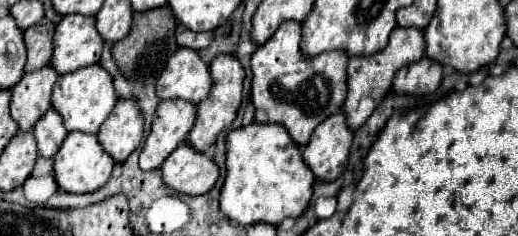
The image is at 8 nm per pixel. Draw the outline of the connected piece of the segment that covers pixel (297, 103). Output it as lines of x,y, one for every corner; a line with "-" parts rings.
286,21
278,27
278,31
260,45
252,55
252,105
256,109
254,123
278,123
284,125
292,141
304,147
310,141
312,131
330,115
342,109
342,101
346,97
346,57
342,53
320,53
318,57
306,57
300,53
300,35
302,25
296,21

